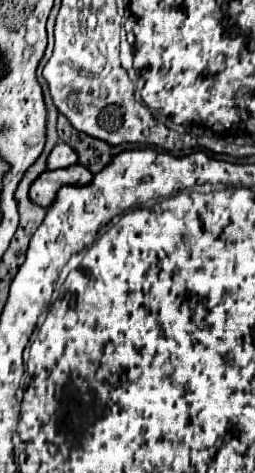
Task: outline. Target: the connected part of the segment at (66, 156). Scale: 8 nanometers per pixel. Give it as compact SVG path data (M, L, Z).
M59 143L47 159L49 169L65 169L65 167L71 167L75 163L77 163L77 153L65 143Z

